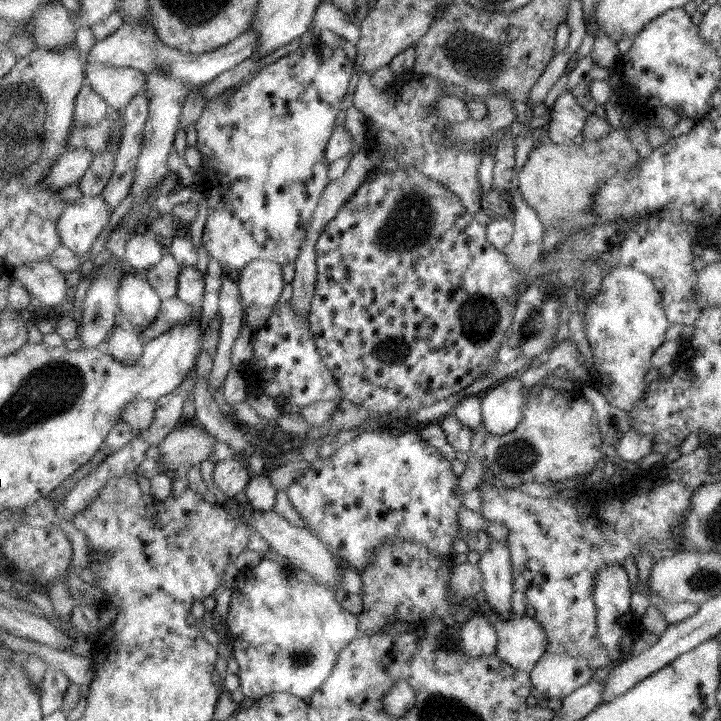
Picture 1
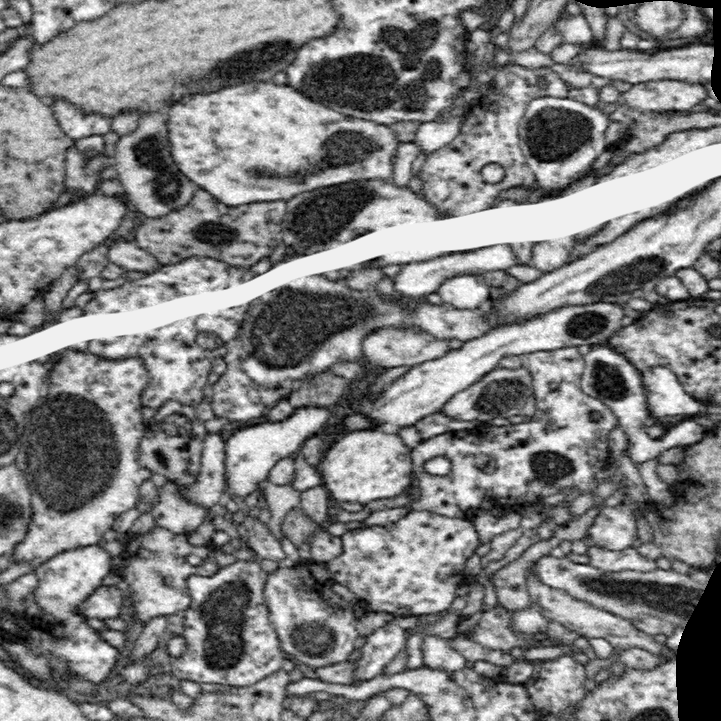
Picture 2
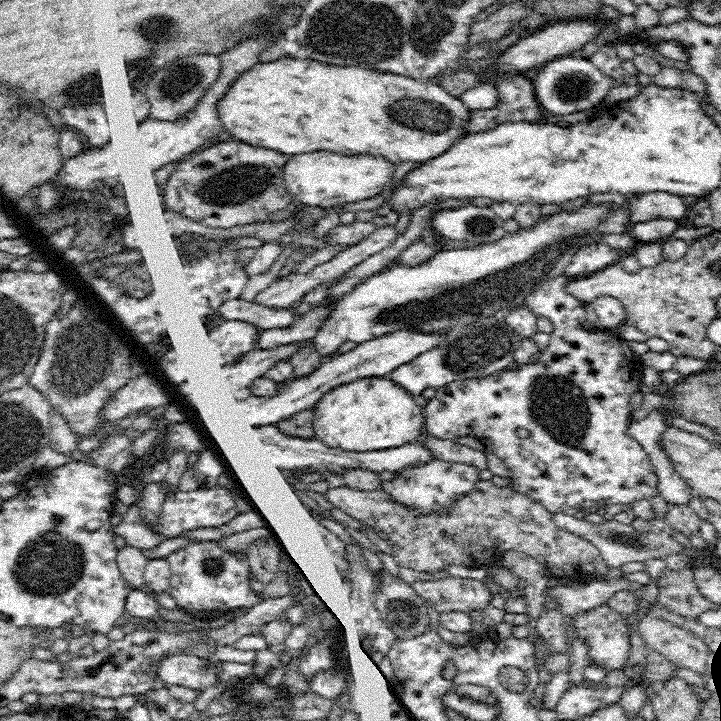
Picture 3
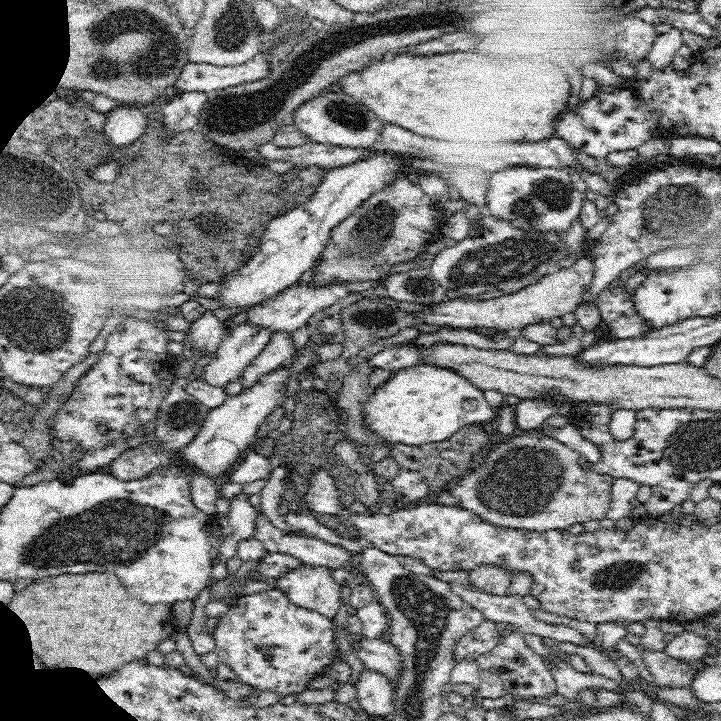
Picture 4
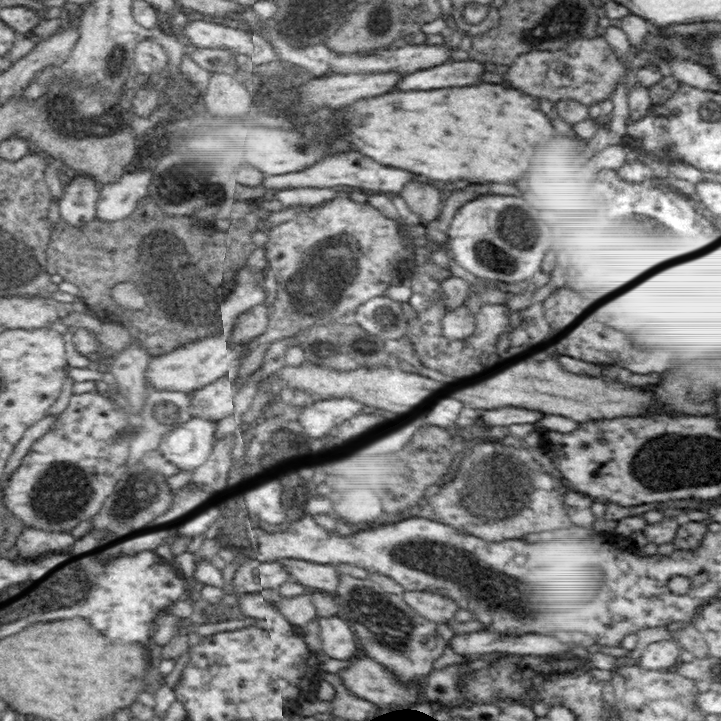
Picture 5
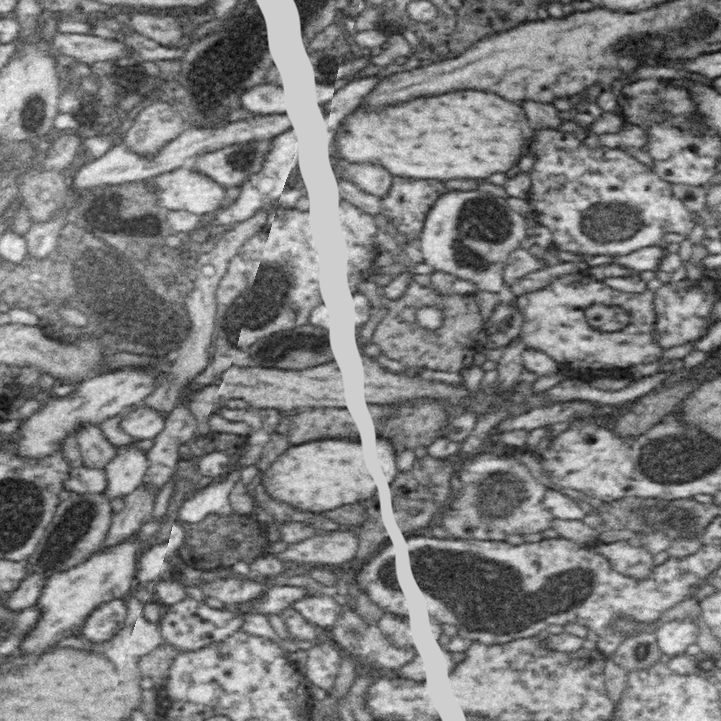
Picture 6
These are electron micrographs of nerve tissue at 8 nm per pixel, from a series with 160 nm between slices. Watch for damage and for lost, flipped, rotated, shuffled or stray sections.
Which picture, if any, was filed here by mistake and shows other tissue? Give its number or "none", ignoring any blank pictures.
1

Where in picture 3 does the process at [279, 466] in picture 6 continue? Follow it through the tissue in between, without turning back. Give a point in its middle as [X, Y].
[369, 415]

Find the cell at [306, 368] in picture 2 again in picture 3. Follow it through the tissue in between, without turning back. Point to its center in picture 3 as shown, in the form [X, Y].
[223, 345]

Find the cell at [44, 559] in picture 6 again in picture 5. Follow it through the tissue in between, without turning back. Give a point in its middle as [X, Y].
[141, 495]

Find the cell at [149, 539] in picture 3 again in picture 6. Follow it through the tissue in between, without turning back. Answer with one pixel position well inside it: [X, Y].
[323, 611]

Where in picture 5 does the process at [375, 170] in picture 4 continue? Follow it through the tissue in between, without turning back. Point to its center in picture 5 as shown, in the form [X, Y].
[188, 369]

